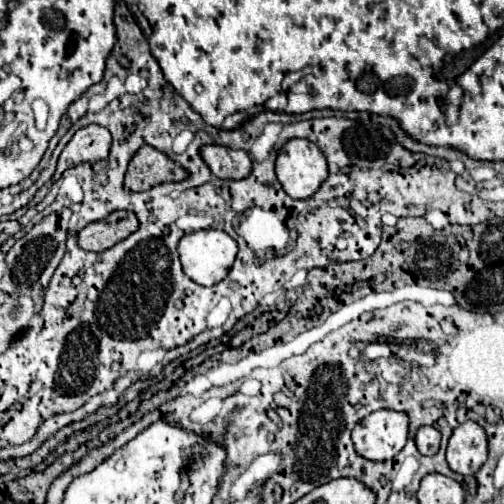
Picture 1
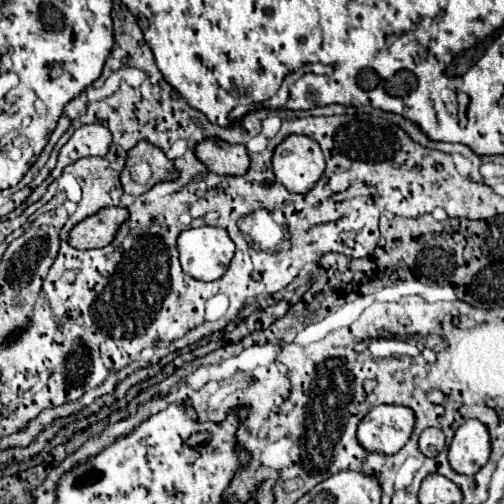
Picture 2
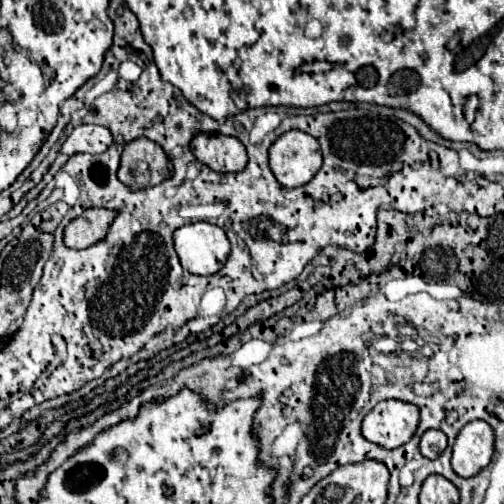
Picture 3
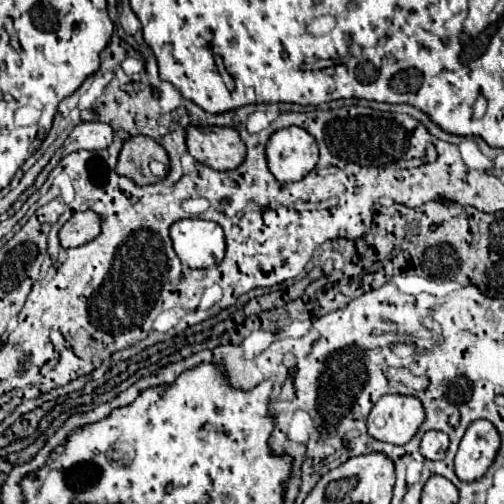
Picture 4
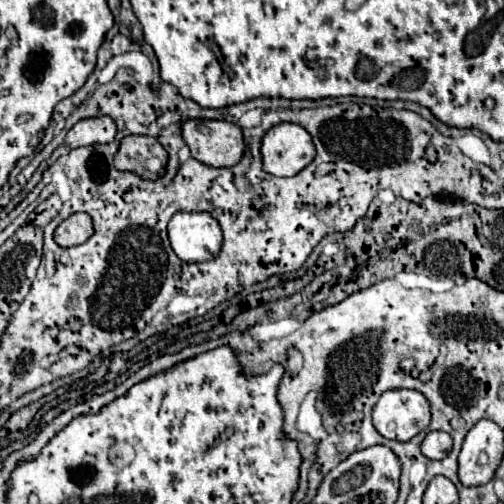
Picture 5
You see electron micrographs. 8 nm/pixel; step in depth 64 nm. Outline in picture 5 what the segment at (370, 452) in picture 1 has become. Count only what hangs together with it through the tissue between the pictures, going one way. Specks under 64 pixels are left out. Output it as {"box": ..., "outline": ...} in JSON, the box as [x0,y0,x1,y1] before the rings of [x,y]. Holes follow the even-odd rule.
{"box":[372,390,428,442],"outline":[[[388,390],[372,410],[372,422],[378,434],[388,440],[408,442],[428,426],[428,400],[416,390]]]}

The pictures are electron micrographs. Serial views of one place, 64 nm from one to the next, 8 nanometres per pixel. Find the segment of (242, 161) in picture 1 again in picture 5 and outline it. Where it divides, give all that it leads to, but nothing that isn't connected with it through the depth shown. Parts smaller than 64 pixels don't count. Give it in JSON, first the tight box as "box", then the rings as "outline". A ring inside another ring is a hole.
{"box":[182,120,246,168],"outline":[[[186,120],[182,124],[182,134],[192,158],[214,168],[238,164],[246,150],[242,132],[232,122]]]}

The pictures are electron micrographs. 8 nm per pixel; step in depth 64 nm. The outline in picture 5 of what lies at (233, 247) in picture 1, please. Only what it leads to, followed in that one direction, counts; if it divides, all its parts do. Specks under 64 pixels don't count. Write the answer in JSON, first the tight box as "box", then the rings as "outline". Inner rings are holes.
{"box":[168,212,222,262],"outline":[[[178,212],[168,224],[170,244],[182,262],[208,262],[222,248],[220,224],[206,212]]]}

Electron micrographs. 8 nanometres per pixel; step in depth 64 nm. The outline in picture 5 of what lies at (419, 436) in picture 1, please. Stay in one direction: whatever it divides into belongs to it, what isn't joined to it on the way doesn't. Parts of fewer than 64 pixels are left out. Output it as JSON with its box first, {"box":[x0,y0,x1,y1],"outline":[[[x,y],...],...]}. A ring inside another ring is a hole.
{"box":[422,432,452,460],"outline":[[[428,432],[422,442],[422,454],[430,460],[442,460],[452,450],[452,438],[446,432]]]}

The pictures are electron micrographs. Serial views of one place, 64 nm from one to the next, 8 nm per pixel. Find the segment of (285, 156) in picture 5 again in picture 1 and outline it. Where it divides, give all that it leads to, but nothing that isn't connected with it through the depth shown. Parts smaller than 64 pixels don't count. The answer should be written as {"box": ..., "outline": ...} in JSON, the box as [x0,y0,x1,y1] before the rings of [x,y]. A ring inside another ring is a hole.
{"box":[276,138,328,200],"outline":[[[292,138],[278,152],[276,176],[290,198],[306,200],[328,178],[326,158],[310,140]]]}

